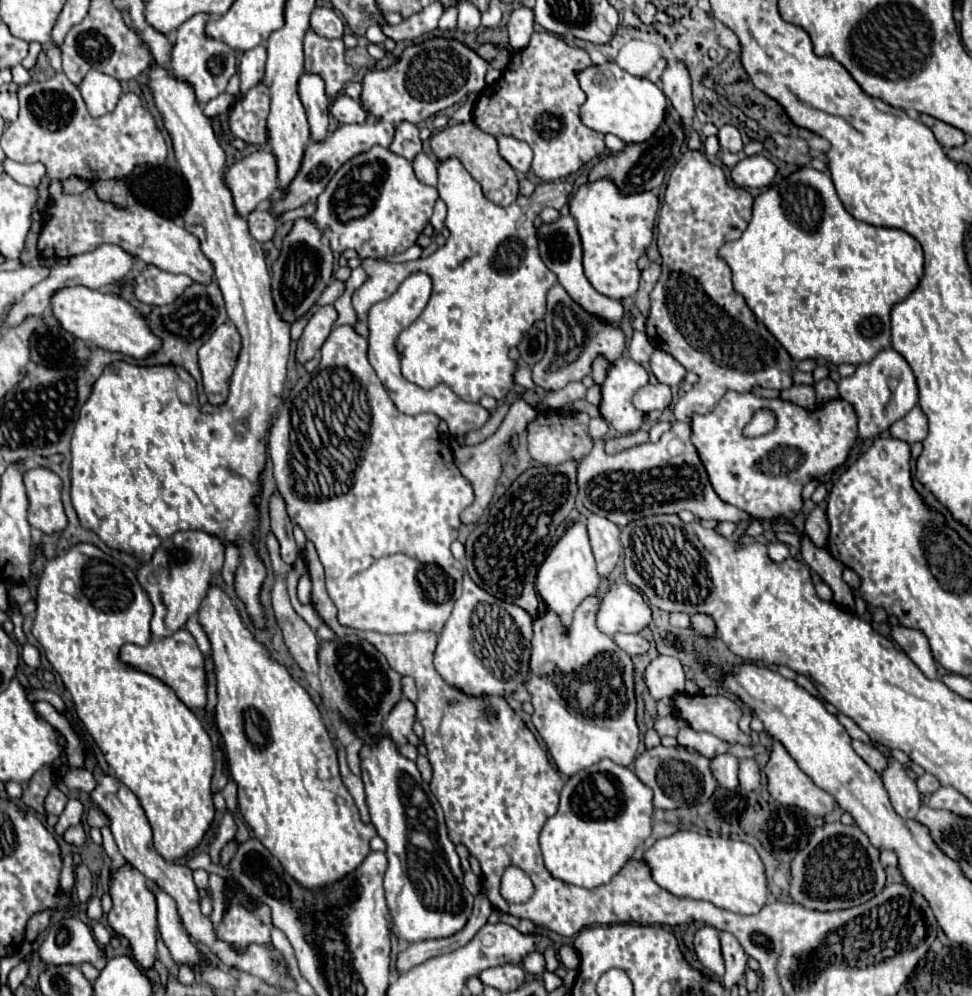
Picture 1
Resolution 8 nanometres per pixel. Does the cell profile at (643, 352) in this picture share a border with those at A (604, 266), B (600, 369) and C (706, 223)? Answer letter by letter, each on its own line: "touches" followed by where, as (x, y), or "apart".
A: apart
B: apart
C: touches (650, 340)

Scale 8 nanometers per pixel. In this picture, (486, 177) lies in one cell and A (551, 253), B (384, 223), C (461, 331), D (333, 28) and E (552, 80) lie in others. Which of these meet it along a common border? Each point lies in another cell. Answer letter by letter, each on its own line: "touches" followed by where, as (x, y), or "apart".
A: apart
B: apart
C: touches (478, 182)
D: apart
E: touches (482, 129)

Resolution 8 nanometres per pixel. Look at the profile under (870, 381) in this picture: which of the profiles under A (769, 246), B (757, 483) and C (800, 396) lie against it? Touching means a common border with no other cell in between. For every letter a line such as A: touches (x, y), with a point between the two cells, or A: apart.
A: touches (874, 356)
B: touches (857, 420)
C: apart

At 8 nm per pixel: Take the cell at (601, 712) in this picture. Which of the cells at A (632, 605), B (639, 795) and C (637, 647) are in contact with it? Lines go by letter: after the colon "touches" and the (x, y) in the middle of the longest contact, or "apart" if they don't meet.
A: touches (595, 619)
B: touches (596, 763)
C: touches (620, 647)

